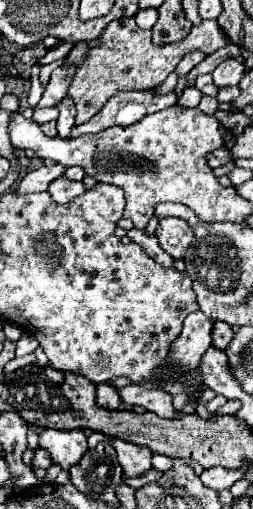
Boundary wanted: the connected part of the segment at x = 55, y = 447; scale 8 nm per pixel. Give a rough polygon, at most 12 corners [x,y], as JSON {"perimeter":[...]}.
{"perimeter":[[84,431],[40,433],[42,449],[64,471],[88,451]]}

